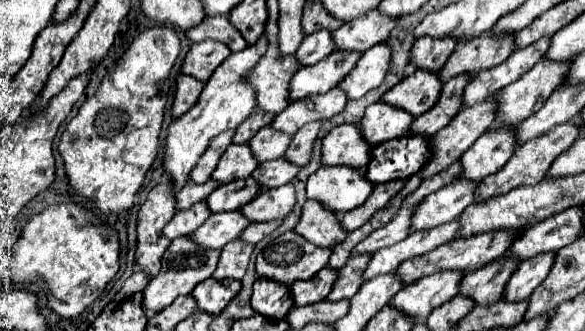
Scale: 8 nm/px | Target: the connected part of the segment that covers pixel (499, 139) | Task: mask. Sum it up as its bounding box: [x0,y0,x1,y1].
[457,129,515,181]

